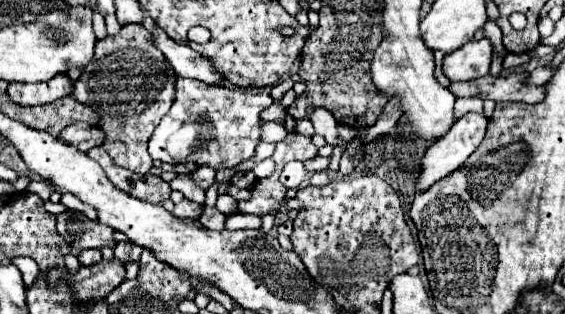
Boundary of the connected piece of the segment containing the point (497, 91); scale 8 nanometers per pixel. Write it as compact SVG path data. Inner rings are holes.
M491 74L467 80L467 82L451 82L449 90L457 96L477 96L483 100L493 102L527 102L537 104L543 98L543 86L527 86L525 84L527 74L511 74L511 76L499 76L493 78Z

